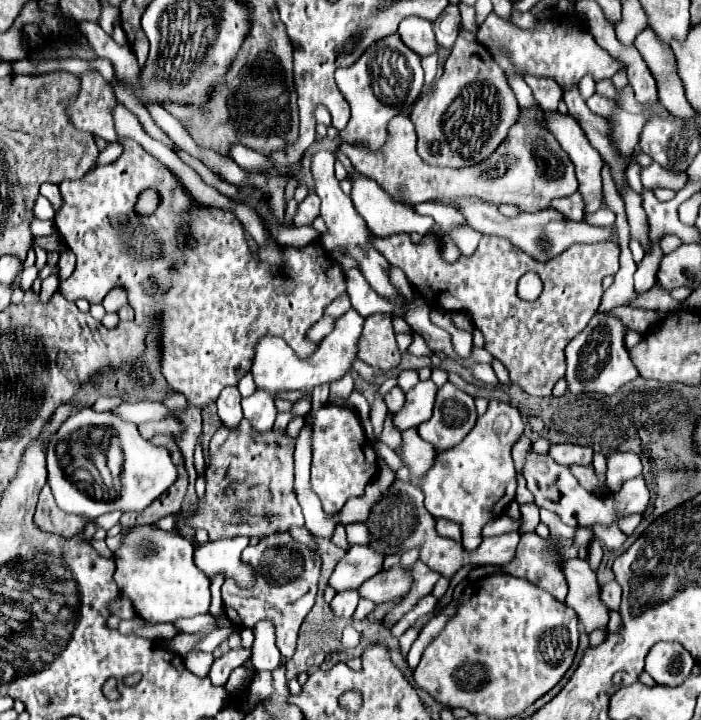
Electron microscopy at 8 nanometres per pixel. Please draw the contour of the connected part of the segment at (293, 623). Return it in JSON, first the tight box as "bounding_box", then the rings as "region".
{"bounding_box":[223,533,321,659],"region":[[[273,533],[259,541],[259,545],[249,545],[243,551],[243,561],[255,565],[259,579],[255,589],[243,591],[235,583],[223,583],[223,603],[227,617],[239,627],[253,627],[259,621],[271,621],[277,631],[277,649],[285,659],[291,659],[297,645],[297,633],[315,605],[321,559],[309,547],[299,545],[289,533]]]}

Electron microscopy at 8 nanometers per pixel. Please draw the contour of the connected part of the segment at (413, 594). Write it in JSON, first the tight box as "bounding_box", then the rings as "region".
{"bounding_box":[385,561,439,627],"region":[[[417,561],[413,567],[411,567],[411,573],[413,573],[413,585],[411,585],[411,591],[407,597],[401,599],[401,603],[385,617],[385,623],[391,627],[393,623],[397,623],[407,611],[411,611],[417,601],[425,595],[429,595],[433,591],[433,585],[437,583],[439,579],[439,573],[431,571],[427,565],[423,565],[421,561]]]}

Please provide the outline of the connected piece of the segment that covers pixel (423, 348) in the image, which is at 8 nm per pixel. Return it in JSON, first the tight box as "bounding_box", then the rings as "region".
{"bounding_box":[409,333,433,355],"region":[[[411,333],[411,339],[413,339],[413,343],[409,345],[409,353],[413,353],[413,355],[433,355],[433,351],[427,347],[427,343],[419,335]]]}

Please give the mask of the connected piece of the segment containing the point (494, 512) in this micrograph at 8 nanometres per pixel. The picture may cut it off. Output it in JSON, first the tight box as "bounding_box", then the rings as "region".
{"bounding_box":[421,399,525,551],"region":[[[493,399],[489,401],[487,413],[477,419],[475,429],[457,447],[451,447],[439,453],[439,459],[435,459],[435,467],[431,467],[431,471],[423,479],[421,491],[425,493],[427,511],[433,517],[445,517],[459,523],[463,527],[463,549],[467,551],[475,551],[481,545],[481,527],[489,519],[497,517],[515,499],[517,471],[511,457],[511,449],[523,435],[523,429],[525,429],[525,423],[523,423],[521,411],[509,403],[501,403]]]}

